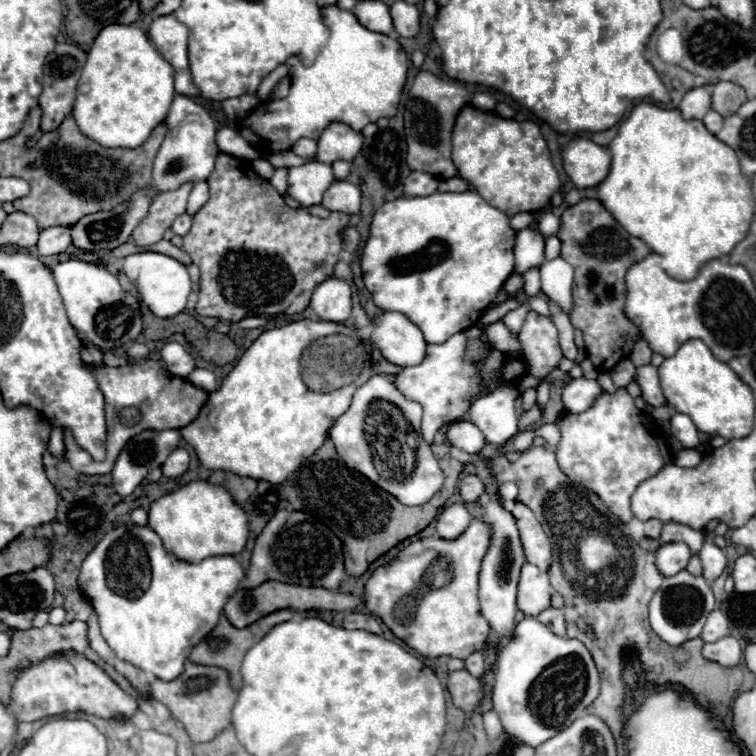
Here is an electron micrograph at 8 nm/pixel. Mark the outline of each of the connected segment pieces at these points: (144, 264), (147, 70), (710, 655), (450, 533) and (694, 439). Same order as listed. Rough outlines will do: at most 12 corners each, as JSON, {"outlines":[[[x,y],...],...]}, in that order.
{"outlines":[[[158,252],[124,258],[122,270],[156,316],[186,308],[190,276]],[[136,26],[88,50],[74,118],[138,148],[174,100],[174,68]],[[734,636],[704,644],[702,656],[736,666],[742,646]],[[446,504],[436,518],[442,538],[458,538],[472,520],[468,508]],[[676,412],[670,418],[672,436],[686,448],[700,444],[690,416]]]}

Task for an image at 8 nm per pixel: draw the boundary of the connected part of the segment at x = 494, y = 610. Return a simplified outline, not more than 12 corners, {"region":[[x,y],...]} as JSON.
{"region":[[498,494],[484,504],[492,544],[480,570],[480,612],[510,636],[524,560],[516,520]]}

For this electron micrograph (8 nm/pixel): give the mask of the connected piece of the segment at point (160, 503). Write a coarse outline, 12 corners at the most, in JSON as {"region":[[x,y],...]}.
{"region":[[190,482],[154,500],[148,528],[186,562],[236,556],[244,510]]}

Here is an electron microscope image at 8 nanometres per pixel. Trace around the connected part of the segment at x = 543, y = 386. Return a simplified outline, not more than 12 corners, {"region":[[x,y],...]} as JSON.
{"region":[[542,379],[537,387],[537,403],[540,409],[550,396],[550,382]]}

